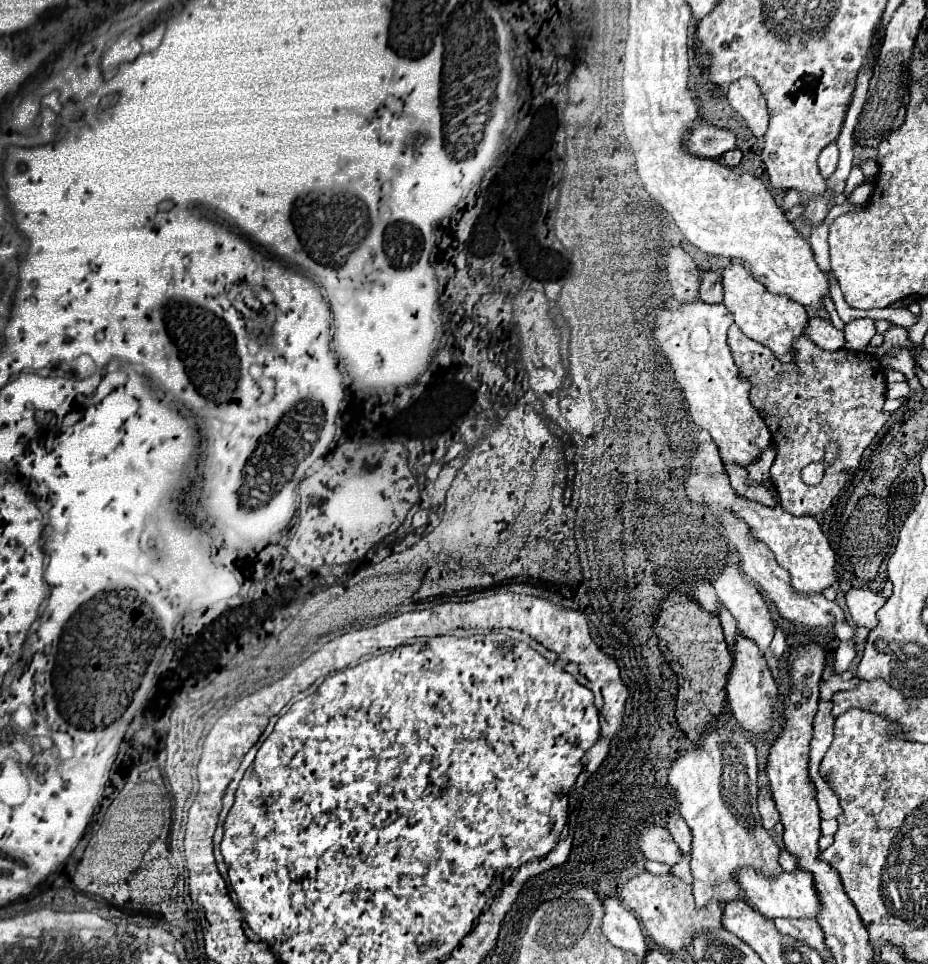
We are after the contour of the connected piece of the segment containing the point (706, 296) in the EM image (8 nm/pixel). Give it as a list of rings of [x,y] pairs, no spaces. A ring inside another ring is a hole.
[[[704,272],[702,284],[700,284],[700,300],[702,302],[722,302],[724,290],[720,286],[720,272]]]

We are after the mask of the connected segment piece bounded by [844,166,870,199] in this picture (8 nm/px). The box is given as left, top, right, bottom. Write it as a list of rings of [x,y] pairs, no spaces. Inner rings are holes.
[[[853,166],[849,177],[847,179],[846,182],[846,187],[845,187],[845,194],[846,194],[846,199],[849,198],[850,194],[852,193],[852,191],[854,190],[854,188],[856,188],[856,186],[859,186],[860,184],[863,184],[864,182],[870,182],[870,180],[868,180],[861,168],[859,168],[859,166]]]

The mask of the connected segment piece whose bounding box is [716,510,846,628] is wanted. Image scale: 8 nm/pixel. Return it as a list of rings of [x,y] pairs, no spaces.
[[[724,510],[716,520],[724,526],[726,536],[736,546],[736,550],[740,554],[740,562],[742,562],[744,574],[754,584],[762,586],[762,590],[768,594],[768,598],[776,604],[776,608],[782,614],[782,618],[786,618],[792,624],[802,624],[802,626],[808,626],[808,628],[828,628],[828,626],[834,626],[834,624],[846,620],[844,618],[844,610],[838,604],[826,600],[824,596],[810,596],[810,594],[796,592],[792,588],[788,572],[776,564],[776,560],[772,556],[772,550],[766,544],[760,544],[758,540],[752,540],[752,532],[748,532],[748,526],[744,524],[744,520],[738,520],[728,510]]]

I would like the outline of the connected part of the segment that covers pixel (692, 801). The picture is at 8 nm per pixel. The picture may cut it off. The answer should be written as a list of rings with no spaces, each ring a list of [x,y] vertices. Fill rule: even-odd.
[[[726,718],[710,726],[710,730],[704,732],[698,746],[672,764],[668,780],[678,792],[680,814],[692,830],[690,868],[694,874],[692,890],[696,898],[696,908],[704,908],[708,900],[716,900],[720,904],[728,904],[728,900],[746,900],[744,890],[740,888],[740,884],[736,884],[736,872],[740,868],[756,868],[764,876],[780,876],[780,872],[784,872],[778,862],[780,846],[776,844],[772,834],[766,828],[762,828],[762,816],[758,814],[756,750],[750,742],[750,736],[744,732],[744,728],[740,728],[734,722],[734,718]]]

